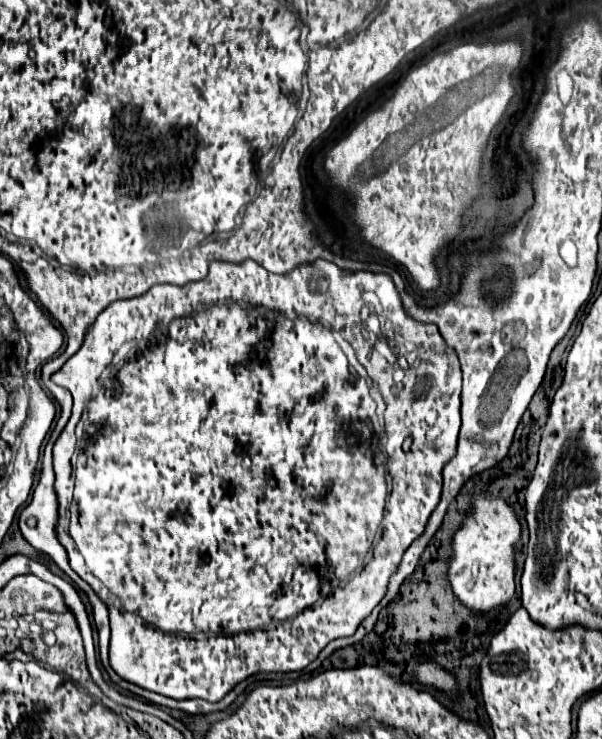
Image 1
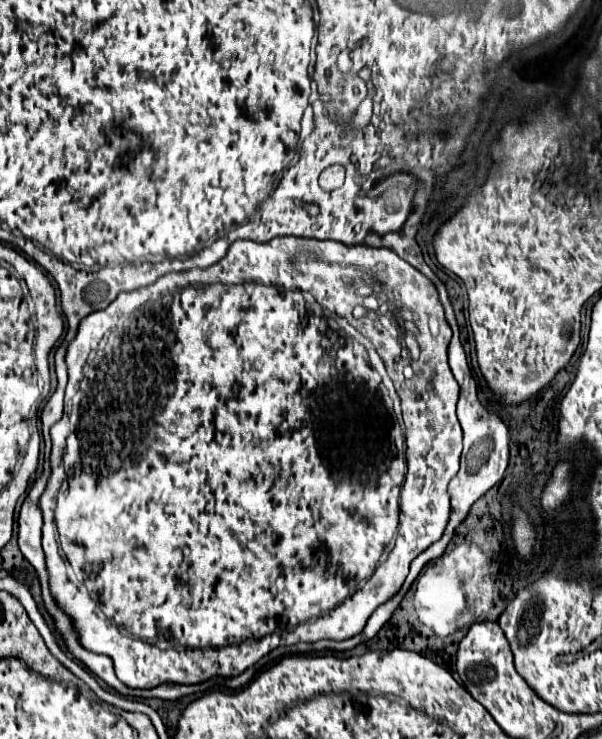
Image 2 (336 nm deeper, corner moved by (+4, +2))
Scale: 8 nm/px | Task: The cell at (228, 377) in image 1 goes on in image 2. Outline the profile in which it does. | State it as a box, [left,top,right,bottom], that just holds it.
[40,237,462,689]

